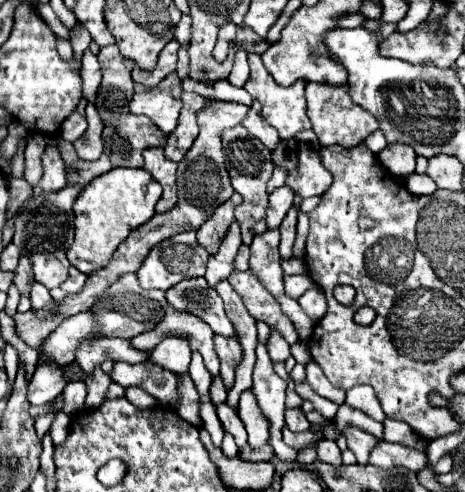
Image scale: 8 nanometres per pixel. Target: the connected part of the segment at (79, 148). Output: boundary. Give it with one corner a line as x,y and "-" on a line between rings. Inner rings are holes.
88,104
85,113
88,130
84,132
84,136
74,142
74,148
82,160
96,160
103,153
102,131
104,123
100,122
95,105

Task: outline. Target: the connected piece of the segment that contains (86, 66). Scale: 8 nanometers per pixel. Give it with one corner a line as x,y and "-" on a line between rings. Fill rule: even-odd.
90,50
84,52
82,56
82,70
80,70
80,78
82,78
82,94
86,100
94,100
100,80
102,80
102,70
98,64
98,58
94,54
90,54

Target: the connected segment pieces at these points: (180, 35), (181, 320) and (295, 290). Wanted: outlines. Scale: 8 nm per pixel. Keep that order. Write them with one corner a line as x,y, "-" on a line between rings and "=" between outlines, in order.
182,14
178,26
176,26
176,34
174,38
188,48
188,40
190,40
190,30
192,30
192,22
190,22
190,14
=
172,306
168,308
164,320
154,328
148,330
140,336
134,336
130,342
134,348
144,348
144,350
152,350
160,340
164,340
166,336
178,336
178,338
186,338
190,342
192,350
198,350
204,358
204,366
208,368
208,372
212,376
216,376
220,372
220,362
218,356
214,352
214,344
212,344
212,336
214,332
210,330
208,324
204,324
200,318
196,318
194,314
188,312
176,312
=
284,276
284,284
286,284
286,294
292,298
302,296
308,288
316,286
310,276

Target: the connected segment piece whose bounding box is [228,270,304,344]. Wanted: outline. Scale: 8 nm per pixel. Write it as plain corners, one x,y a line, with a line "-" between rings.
250,270
232,272
228,276
228,282
242,296
248,312
256,320
264,320
266,324
274,326
288,344
304,342
304,340
300,340
300,336
298,336
294,324
288,320
288,316
284,316
284,312
280,312
280,304
276,304
276,298
264,288
264,284
260,284
260,280
256,280
254,272
250,272

